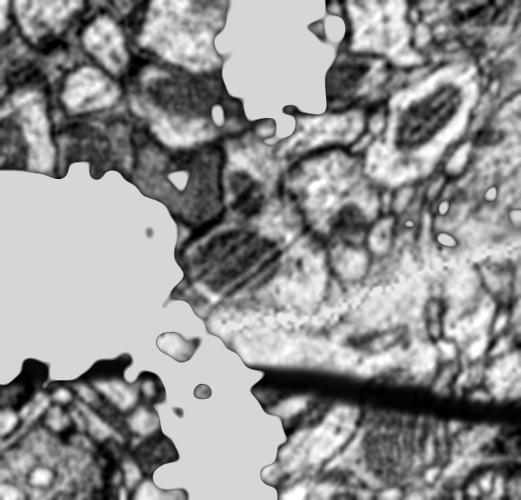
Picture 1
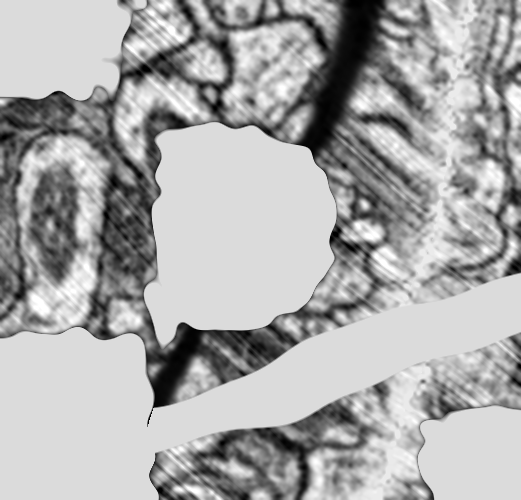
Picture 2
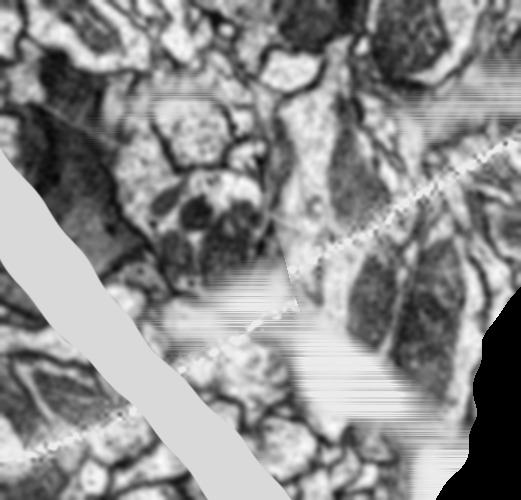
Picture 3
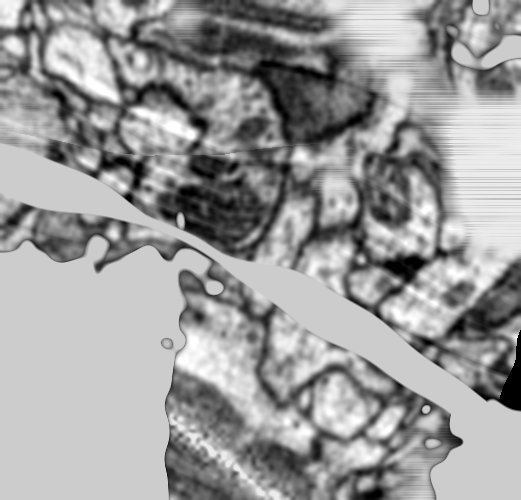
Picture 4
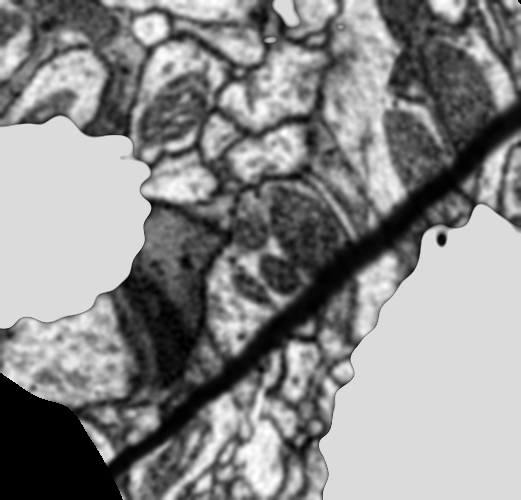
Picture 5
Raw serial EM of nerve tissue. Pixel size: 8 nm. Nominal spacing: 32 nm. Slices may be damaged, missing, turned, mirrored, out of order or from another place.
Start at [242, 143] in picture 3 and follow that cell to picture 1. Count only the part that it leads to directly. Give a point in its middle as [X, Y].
[348, 264]

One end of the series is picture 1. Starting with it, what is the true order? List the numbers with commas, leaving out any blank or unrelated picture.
1, 2, 4, 5, 3

